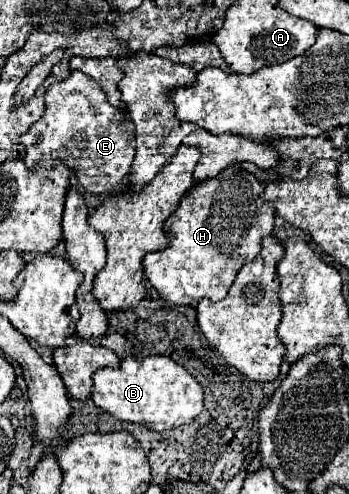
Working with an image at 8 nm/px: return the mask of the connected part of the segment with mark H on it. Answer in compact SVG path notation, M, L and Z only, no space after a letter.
M240 165L226 167L218 177L196 183L178 209L164 221L170 239L168 249L144 257L144 275L164 301L174 305L196 305L200 299L220 301L226 297L236 273L252 261L262 239L274 229L274 207L262 199L262 183Z

